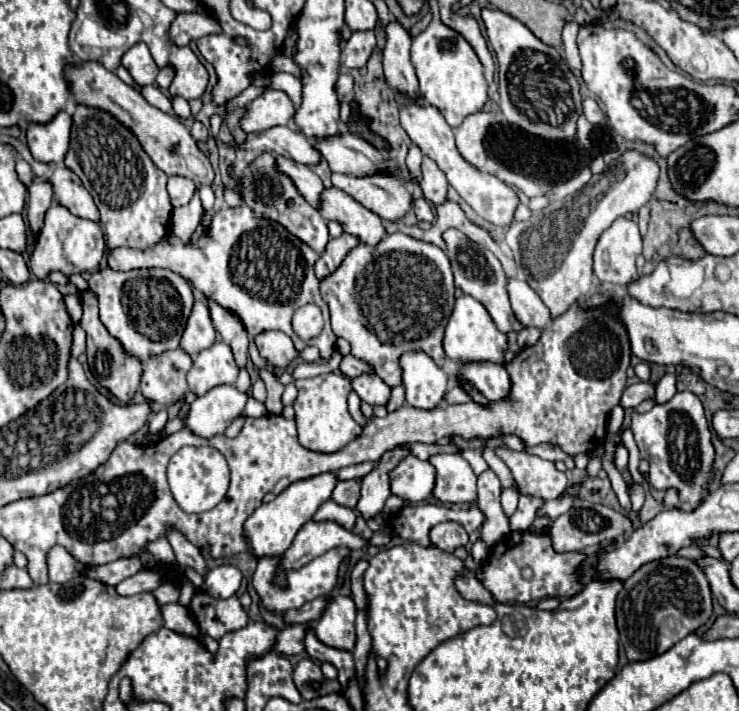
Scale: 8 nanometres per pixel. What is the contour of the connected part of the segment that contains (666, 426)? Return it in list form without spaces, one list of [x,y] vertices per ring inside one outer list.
[[[682,391],[676,393],[668,403],[654,405],[648,413],[632,413],[630,429],[634,433],[634,441],[640,449],[640,455],[650,461],[650,485],[654,489],[678,489],[680,491],[680,505],[686,511],[698,507],[698,503],[706,495],[706,485],[712,483],[712,461],[714,461],[714,447],[712,447],[712,433],[708,421],[704,417],[704,409],[700,399],[690,393]]]

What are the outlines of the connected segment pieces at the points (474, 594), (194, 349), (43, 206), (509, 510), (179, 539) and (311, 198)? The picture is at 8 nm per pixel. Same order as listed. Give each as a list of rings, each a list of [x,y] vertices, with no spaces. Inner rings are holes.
[[[466,571],[462,575],[456,575],[456,589],[460,591],[460,595],[464,599],[470,601],[478,601],[478,603],[488,603],[488,605],[496,605],[492,593],[480,583],[480,579],[476,577],[474,571]]]
[[[194,301],[192,307],[192,315],[188,317],[180,347],[188,353],[188,355],[196,355],[202,349],[210,347],[214,343],[214,325],[208,313],[208,307],[202,301]]]
[[[32,181],[28,187],[28,225],[32,233],[38,233],[44,225],[44,215],[52,205],[52,185],[50,183],[36,183]]]
[[[504,489],[504,491],[502,491],[502,497],[500,497],[500,503],[502,503],[504,513],[506,513],[508,519],[510,519],[512,513],[516,511],[516,505],[518,505],[518,493],[516,493],[514,489]]]
[[[172,527],[172,531],[168,531],[166,539],[170,541],[172,549],[174,549],[174,555],[176,555],[176,561],[182,569],[186,567],[194,567],[200,575],[206,575],[208,571],[208,563],[206,559],[200,555],[200,549],[192,543],[188,543],[188,539],[184,539],[184,535],[180,535],[180,531],[176,531]]]
[[[274,155],[274,159],[276,159],[276,171],[288,175],[292,179],[292,183],[296,185],[296,189],[300,191],[300,195],[312,207],[318,207],[318,203],[320,203],[320,191],[324,189],[324,185],[318,179],[318,175],[314,175],[310,171],[310,167],[306,167],[302,163],[292,163],[292,159],[288,159],[284,155]]]

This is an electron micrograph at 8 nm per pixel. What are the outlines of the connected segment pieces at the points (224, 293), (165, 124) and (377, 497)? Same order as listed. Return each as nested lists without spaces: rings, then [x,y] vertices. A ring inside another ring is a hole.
[[[242,205],[242,207],[226,207],[226,209],[220,209],[218,213],[214,213],[212,227],[208,229],[208,233],[200,235],[194,243],[190,243],[190,247],[184,245],[184,241],[176,239],[176,235],[168,235],[154,249],[148,249],[148,251],[134,251],[134,249],[108,251],[108,265],[118,271],[146,269],[146,267],[172,269],[174,273],[188,279],[204,295],[218,301],[222,307],[226,307],[234,315],[238,315],[250,337],[254,337],[262,331],[268,331],[268,329],[278,329],[278,331],[284,331],[294,341],[296,351],[302,351],[306,347],[306,343],[292,331],[292,315],[298,307],[302,307],[302,303],[316,303],[322,309],[326,323],[324,323],[322,333],[312,339],[312,345],[316,345],[320,349],[322,359],[330,359],[332,351],[336,349],[336,335],[330,327],[330,315],[328,315],[326,301],[320,295],[320,281],[314,275],[314,263],[318,257],[320,255],[316,251],[312,251],[312,247],[308,247],[306,243],[296,239],[292,233],[288,233],[284,227],[280,227],[280,223],[272,223],[270,219],[260,219],[252,211],[252,207]],[[234,281],[250,281],[250,287],[244,289]]]
[[[90,61],[86,65],[66,67],[66,77],[70,81],[76,103],[84,103],[112,113],[120,123],[136,133],[144,151],[166,175],[182,175],[198,185],[212,185],[214,169],[210,165],[210,159],[198,149],[198,143],[190,135],[188,127],[178,117],[152,107],[136,89],[122,83],[112,71],[104,69],[100,63]]]
[[[400,445],[394,447],[392,451],[386,451],[378,465],[360,479],[362,487],[362,497],[358,501],[358,509],[364,519],[374,517],[376,513],[382,511],[386,499],[390,497],[390,479],[388,473],[410,453],[410,445]]]

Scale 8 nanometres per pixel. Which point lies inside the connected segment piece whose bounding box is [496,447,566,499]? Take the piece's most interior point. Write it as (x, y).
(535, 476)

